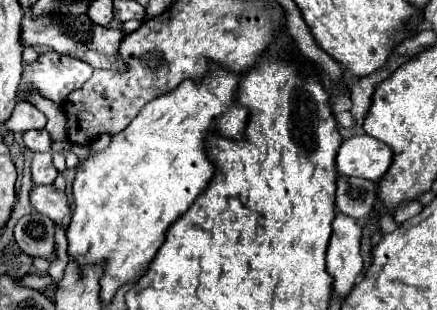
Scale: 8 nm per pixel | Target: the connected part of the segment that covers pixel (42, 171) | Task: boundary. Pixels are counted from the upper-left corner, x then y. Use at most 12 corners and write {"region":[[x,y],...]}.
{"region":[[34,154],[32,182],[54,184],[58,170],[50,154]]}

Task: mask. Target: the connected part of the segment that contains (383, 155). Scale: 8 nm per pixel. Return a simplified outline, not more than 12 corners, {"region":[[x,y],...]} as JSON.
{"region":[[364,132],[342,140],[340,174],[374,182],[388,172],[392,148]]}

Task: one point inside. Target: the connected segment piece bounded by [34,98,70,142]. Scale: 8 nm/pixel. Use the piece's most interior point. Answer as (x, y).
(56, 125)

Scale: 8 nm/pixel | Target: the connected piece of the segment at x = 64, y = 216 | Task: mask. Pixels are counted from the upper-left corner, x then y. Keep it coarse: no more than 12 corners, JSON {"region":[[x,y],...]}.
{"region":[[34,186],[30,202],[36,212],[58,226],[68,226],[72,208],[54,186]]}

